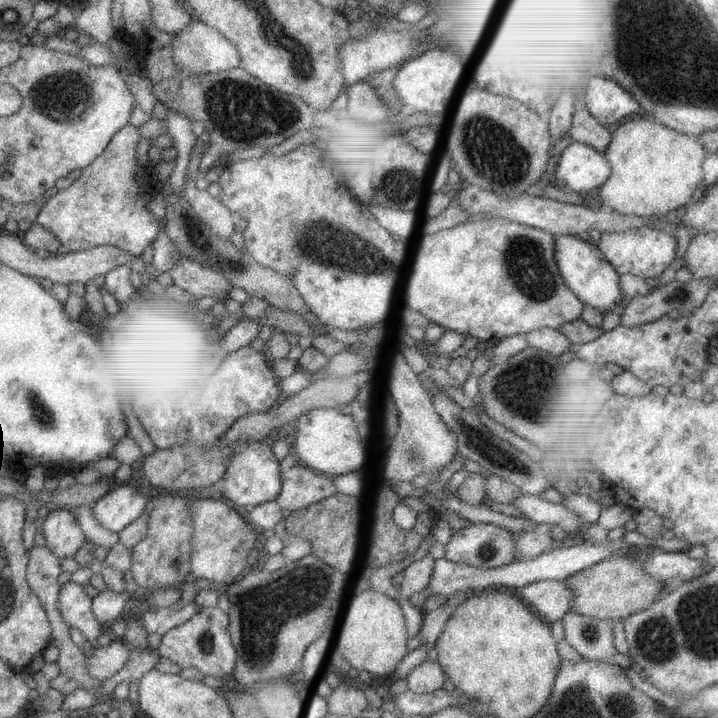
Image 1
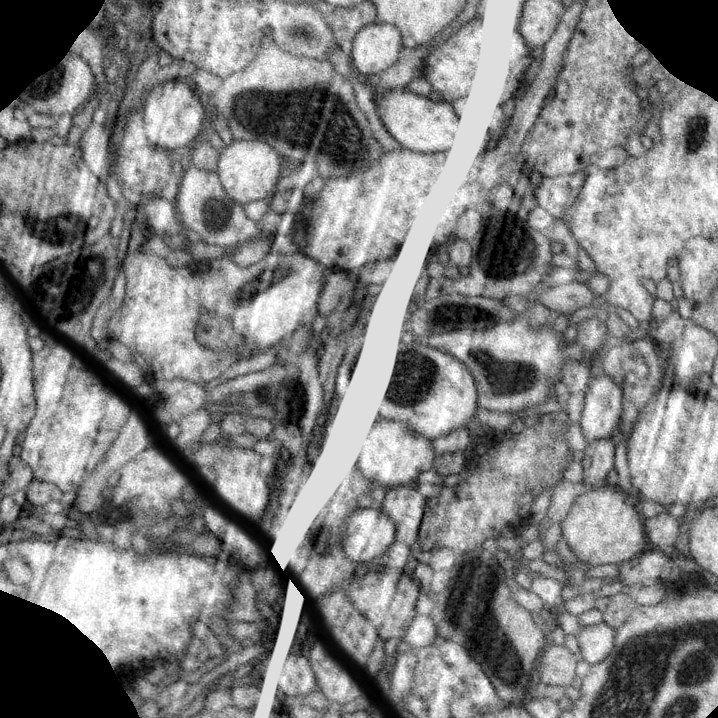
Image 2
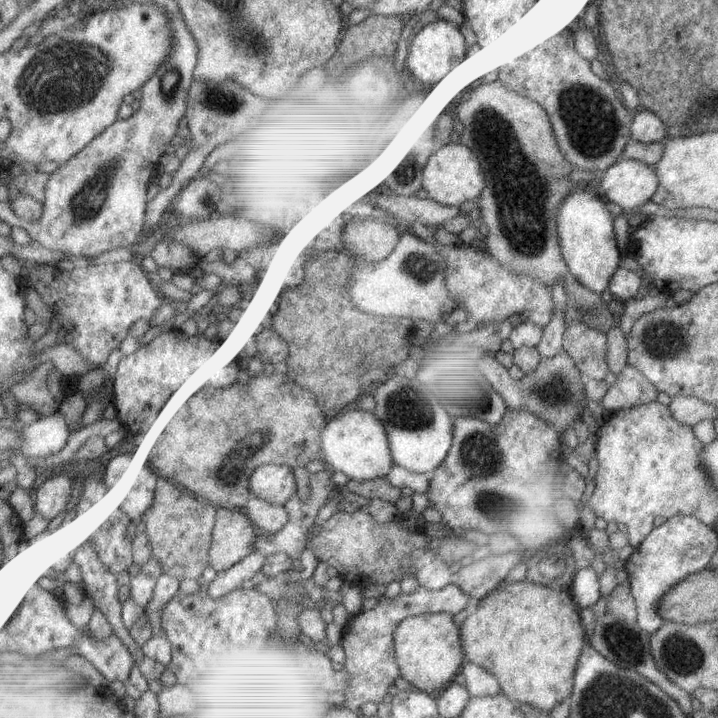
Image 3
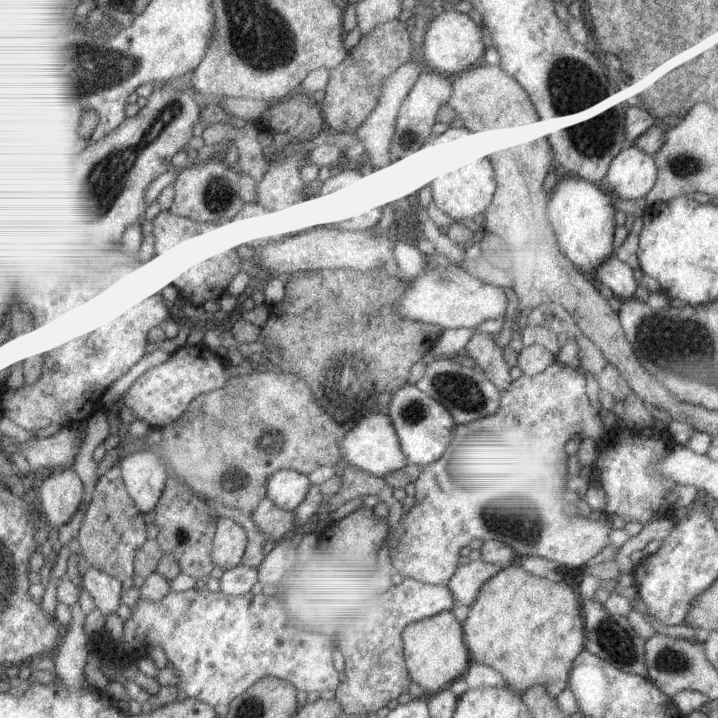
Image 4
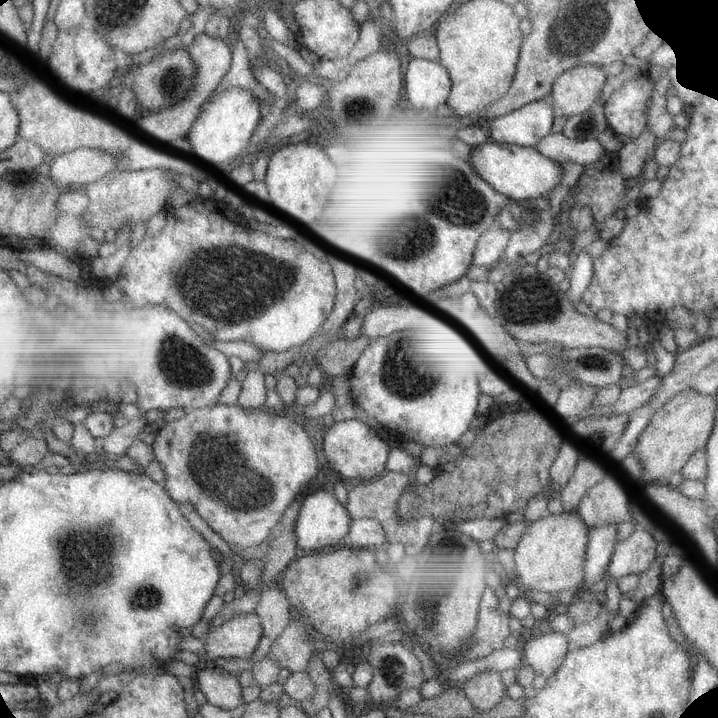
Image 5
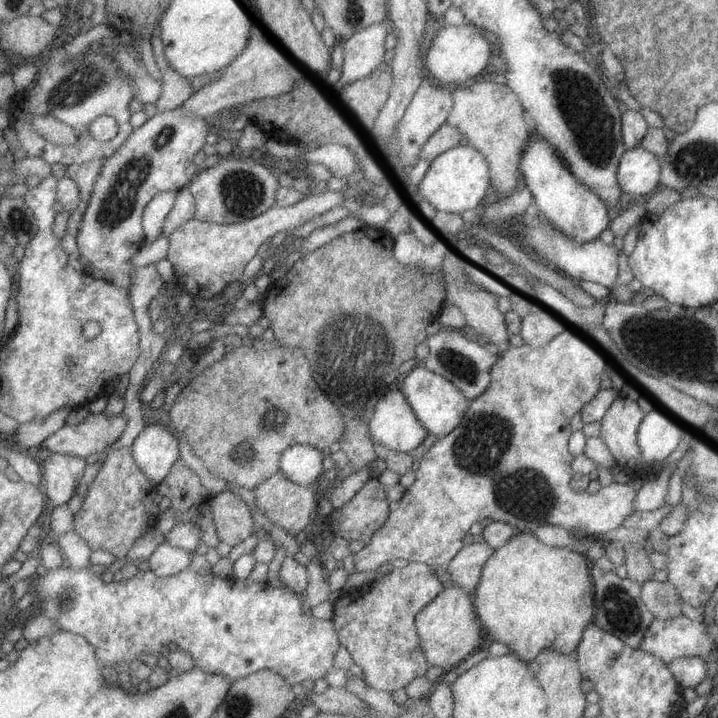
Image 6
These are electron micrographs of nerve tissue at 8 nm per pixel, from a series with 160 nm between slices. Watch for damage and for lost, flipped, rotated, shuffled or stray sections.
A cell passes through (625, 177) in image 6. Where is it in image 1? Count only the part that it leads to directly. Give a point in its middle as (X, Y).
(581, 169)

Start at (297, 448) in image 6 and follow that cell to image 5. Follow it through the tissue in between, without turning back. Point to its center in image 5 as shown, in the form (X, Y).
(324, 521)

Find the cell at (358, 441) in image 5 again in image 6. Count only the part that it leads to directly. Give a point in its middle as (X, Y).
(394, 425)

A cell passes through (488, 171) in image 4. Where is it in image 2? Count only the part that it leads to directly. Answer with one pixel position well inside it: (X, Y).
(249, 171)

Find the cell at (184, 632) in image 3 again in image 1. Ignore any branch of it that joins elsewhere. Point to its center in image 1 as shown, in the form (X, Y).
(204, 643)

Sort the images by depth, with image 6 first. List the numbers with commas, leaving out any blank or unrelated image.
6, 4, 3, 2, 1, 5

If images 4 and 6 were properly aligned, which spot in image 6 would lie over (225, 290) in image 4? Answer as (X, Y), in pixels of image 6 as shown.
(229, 272)

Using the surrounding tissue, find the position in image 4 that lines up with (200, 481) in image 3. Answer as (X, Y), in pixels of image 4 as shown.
(199, 487)

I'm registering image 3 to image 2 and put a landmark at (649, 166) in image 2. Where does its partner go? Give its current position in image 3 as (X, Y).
(705, 438)

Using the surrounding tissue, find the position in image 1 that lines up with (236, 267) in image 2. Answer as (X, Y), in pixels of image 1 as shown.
(387, 235)

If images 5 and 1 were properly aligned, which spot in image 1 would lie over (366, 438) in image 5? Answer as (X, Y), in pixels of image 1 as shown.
(331, 438)

